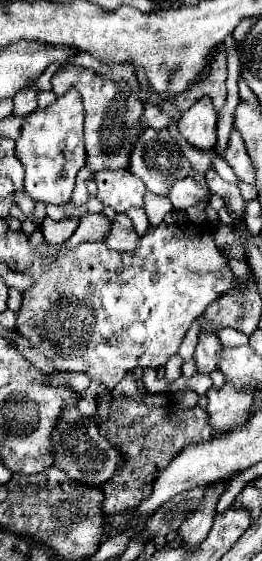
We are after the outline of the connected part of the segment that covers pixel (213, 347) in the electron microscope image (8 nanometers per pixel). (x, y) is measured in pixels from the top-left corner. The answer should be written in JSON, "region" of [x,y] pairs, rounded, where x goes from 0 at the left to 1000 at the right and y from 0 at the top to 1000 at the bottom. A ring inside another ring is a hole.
{"region":[[[775,595],[760,599],[752,624],[744,624],[744,649],[767,667],[805,667],[836,656],[836,627],[844,627],[844,610],[821,595]]]}

